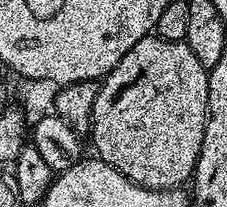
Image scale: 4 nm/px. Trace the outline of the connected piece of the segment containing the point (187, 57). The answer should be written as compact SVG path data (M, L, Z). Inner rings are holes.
M149 36L138 40L138 44L134 44L134 48L130 48L130 52L126 52L126 56L122 56L122 60L118 60L118 64L111 70L107 76L99 83L97 99L94 100L92 123L90 127L90 135L92 134L92 142L96 145L95 153L106 164L110 164L118 172L122 172L122 176L126 176L131 182L137 182L140 186L145 186L151 190L175 190L183 187L184 181L191 179L196 172L196 161L200 155L202 148L202 136L206 128L206 116L208 109L206 108L206 88L208 87L208 69L202 64L198 64L198 56L194 56L194 52L190 52L187 42L171 42L170 40L162 40L155 36Z

